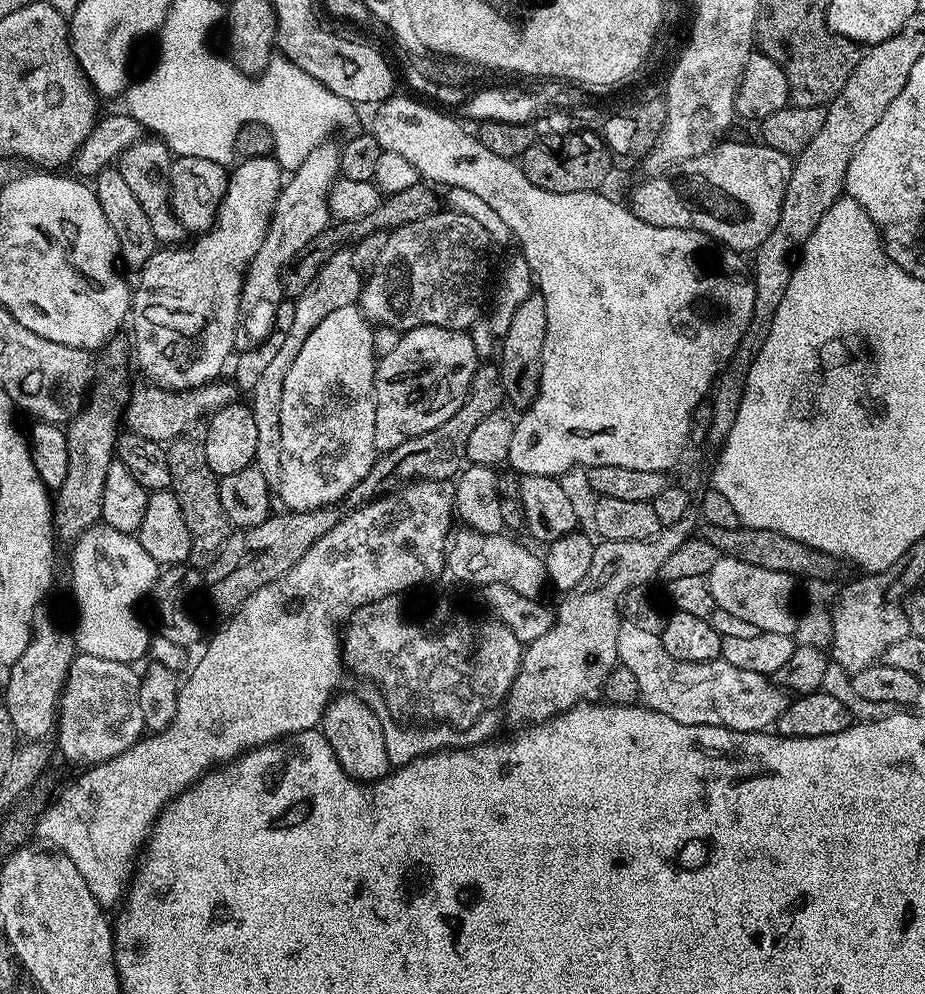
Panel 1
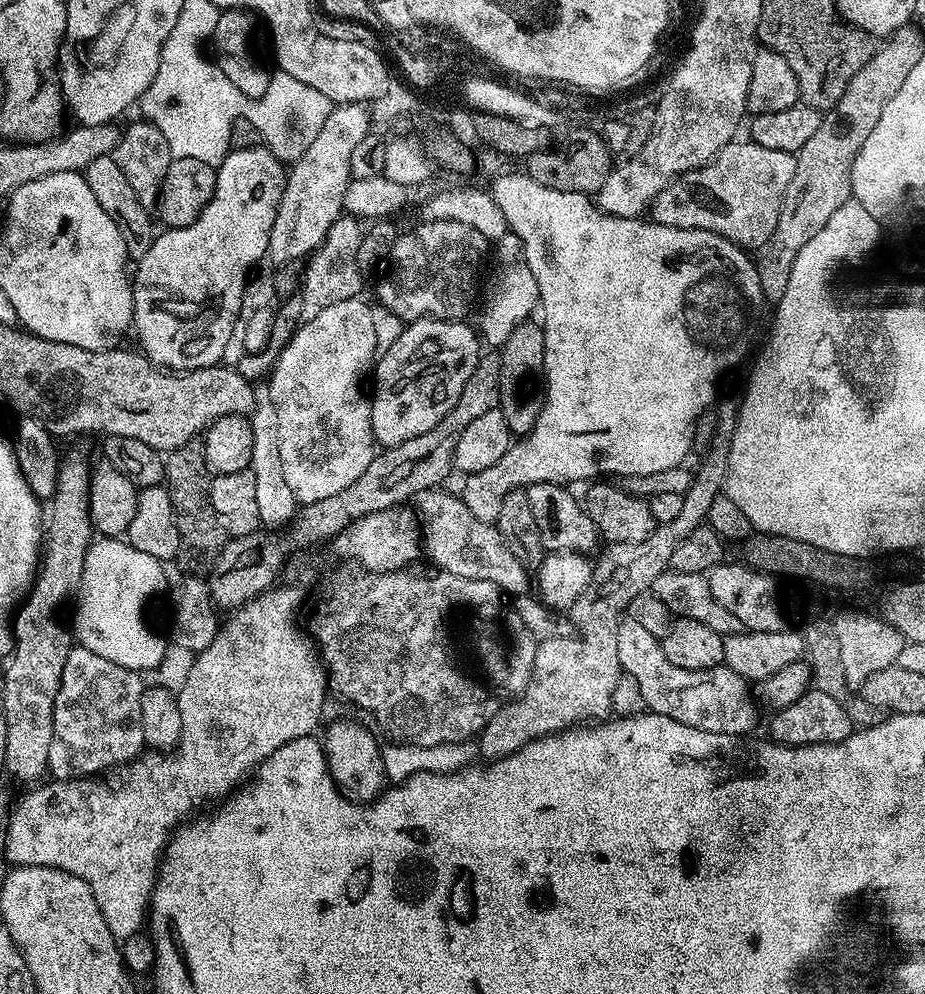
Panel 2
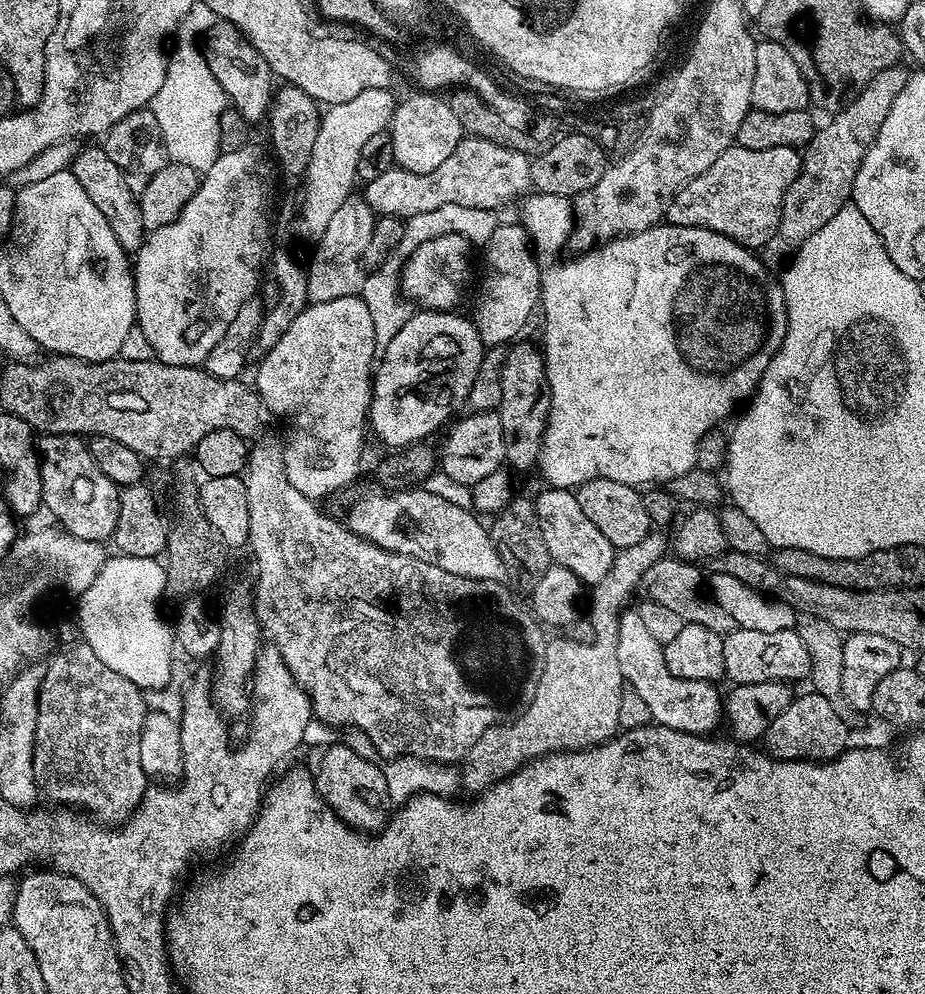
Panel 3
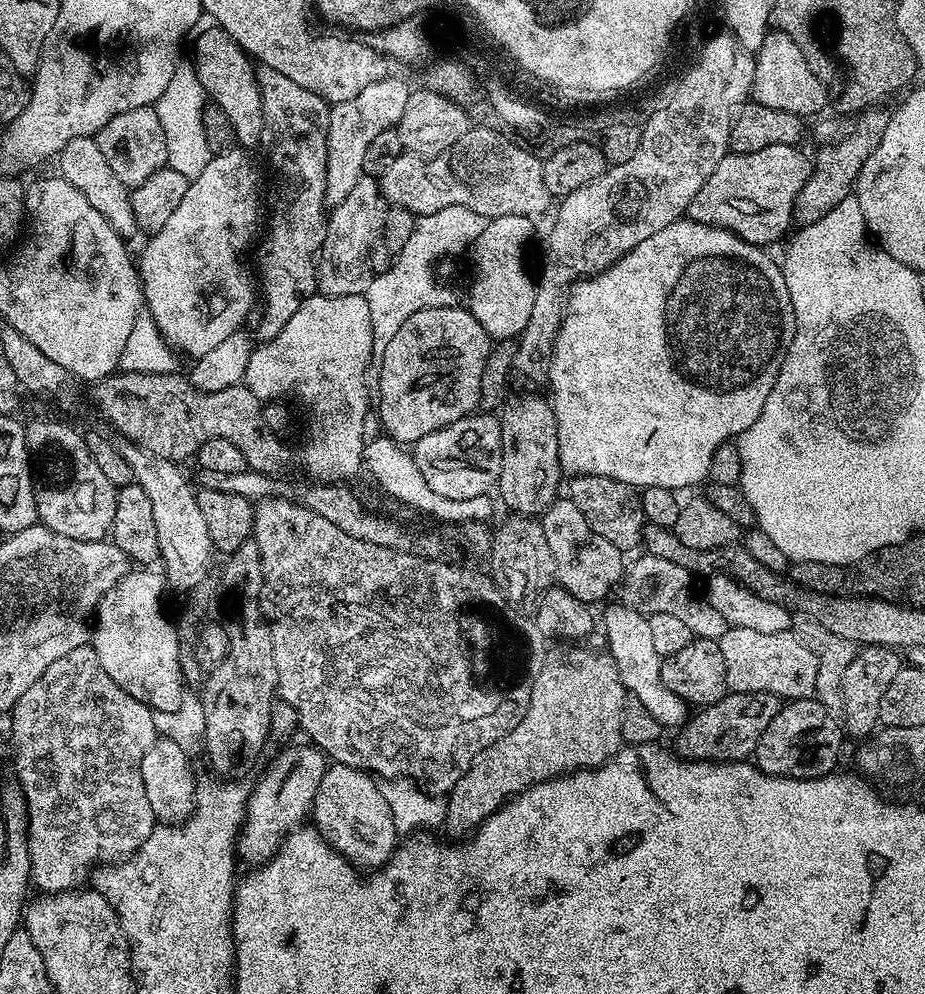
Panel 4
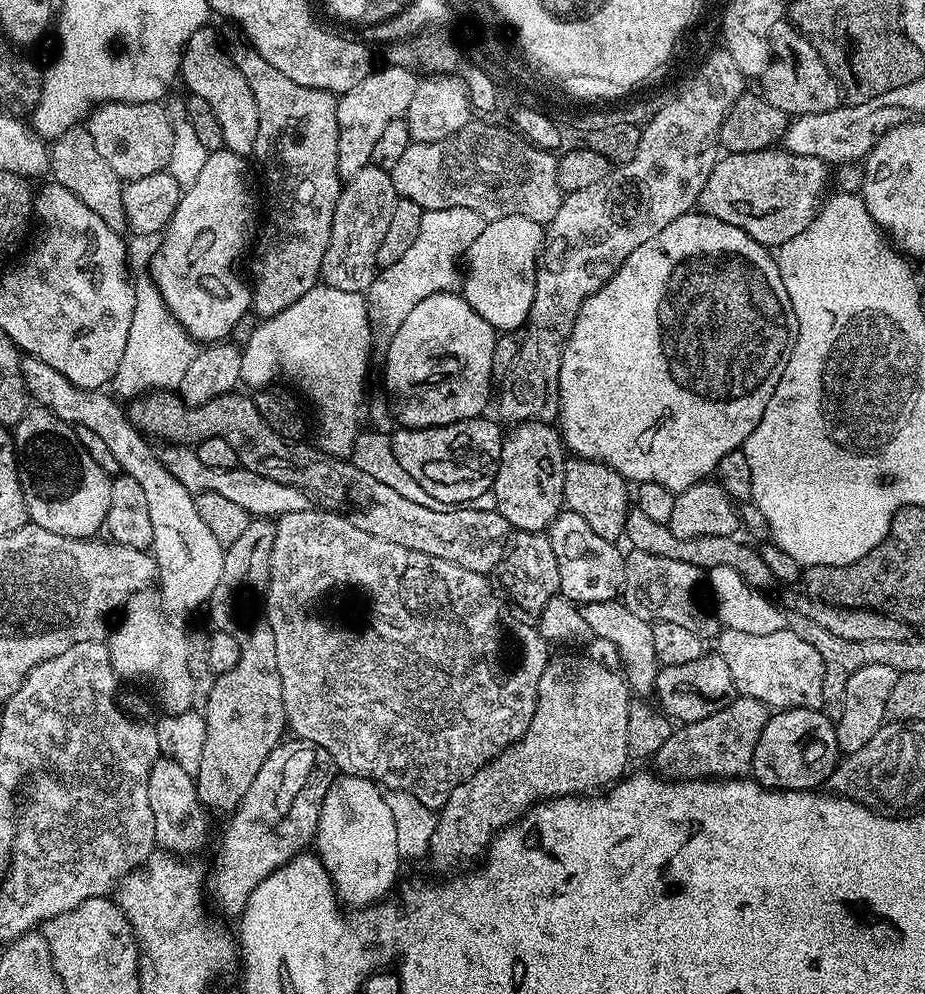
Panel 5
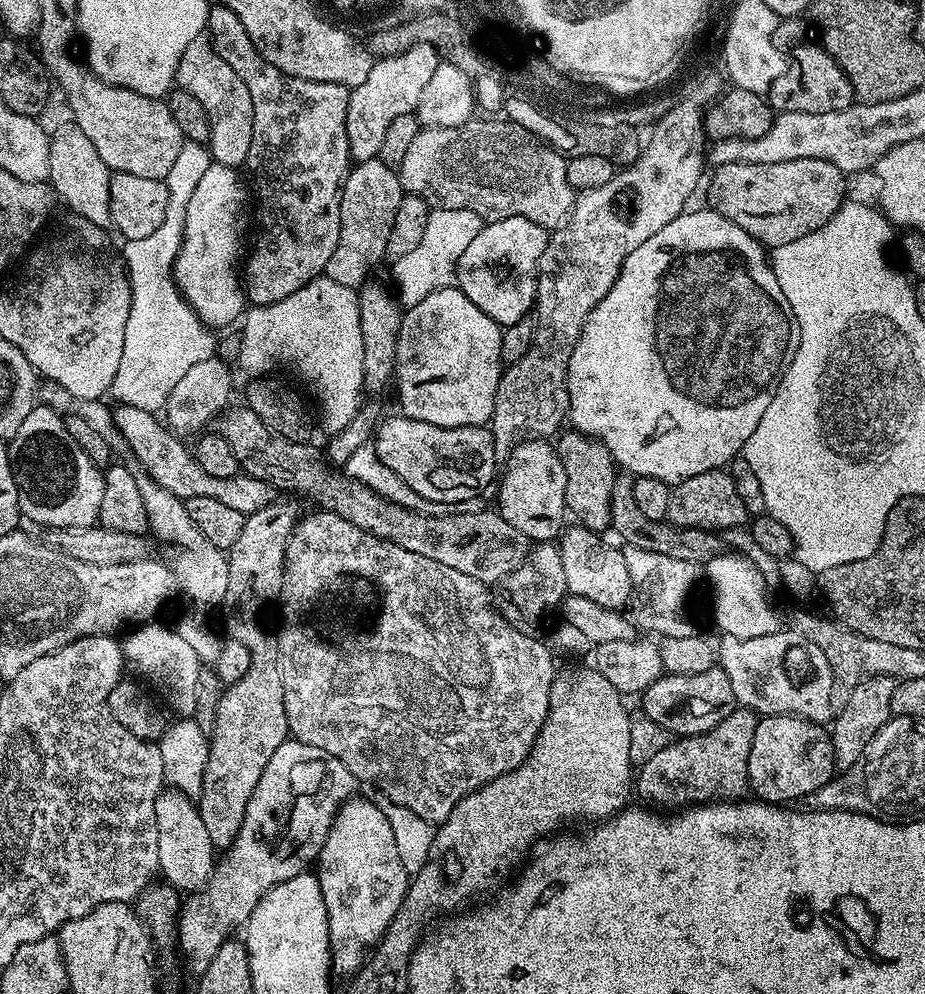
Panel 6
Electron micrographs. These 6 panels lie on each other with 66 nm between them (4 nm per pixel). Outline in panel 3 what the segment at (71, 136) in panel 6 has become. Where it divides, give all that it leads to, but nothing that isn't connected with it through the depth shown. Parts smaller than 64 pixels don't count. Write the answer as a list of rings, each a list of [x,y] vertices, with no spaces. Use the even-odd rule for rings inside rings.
[[[102,146],[81,147],[70,171],[74,174],[74,178],[78,178],[82,190],[86,190],[98,216],[100,212],[101,218],[105,220],[103,223],[110,230],[114,230],[114,238],[118,238],[122,250],[129,254],[139,252],[146,239],[146,229],[140,213],[140,202],[137,193],[132,192],[130,186],[126,186],[126,178],[122,178],[122,170],[118,170],[117,164],[110,159],[110,154],[106,154],[106,150]]]

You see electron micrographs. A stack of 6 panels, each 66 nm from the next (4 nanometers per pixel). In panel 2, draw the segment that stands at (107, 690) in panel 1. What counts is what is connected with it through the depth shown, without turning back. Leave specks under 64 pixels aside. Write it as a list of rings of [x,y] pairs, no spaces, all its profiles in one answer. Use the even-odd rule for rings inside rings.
[[[72,647],[66,666],[62,666],[62,678],[54,698],[47,771],[53,772],[51,775],[58,780],[96,778],[107,768],[124,766],[137,759],[145,747],[142,736],[145,685],[141,673],[118,666],[89,648]]]

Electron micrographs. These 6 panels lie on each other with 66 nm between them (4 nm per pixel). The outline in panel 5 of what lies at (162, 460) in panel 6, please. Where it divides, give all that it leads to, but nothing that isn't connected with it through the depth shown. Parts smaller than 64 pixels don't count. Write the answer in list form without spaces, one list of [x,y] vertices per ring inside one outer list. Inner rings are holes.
[[[165,443],[159,449],[158,455],[160,461],[166,466],[166,470],[170,470],[170,474],[174,474],[174,478],[178,478],[178,482],[182,482],[182,486],[186,486],[186,490],[190,490],[193,494],[208,492],[223,495],[233,503],[237,503],[253,517],[278,518],[286,513],[313,511],[313,497],[300,488],[286,486],[284,483],[276,482],[272,478],[265,478],[262,474],[239,466],[224,471],[214,470],[211,466],[202,466],[195,447],[186,444]]]

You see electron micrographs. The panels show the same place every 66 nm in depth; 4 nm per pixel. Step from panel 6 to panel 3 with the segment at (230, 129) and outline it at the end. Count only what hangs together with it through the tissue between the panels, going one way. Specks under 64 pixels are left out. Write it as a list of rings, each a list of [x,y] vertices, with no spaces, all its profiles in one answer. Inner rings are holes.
[[[217,19],[216,23],[210,26],[206,33],[207,40],[208,48],[206,44],[203,49],[204,57],[210,66],[210,74],[214,74],[218,86],[222,86],[222,90],[228,95],[229,105],[236,108],[242,118],[249,122],[263,121],[272,107],[274,77],[262,54],[250,47],[233,24],[222,19]]]

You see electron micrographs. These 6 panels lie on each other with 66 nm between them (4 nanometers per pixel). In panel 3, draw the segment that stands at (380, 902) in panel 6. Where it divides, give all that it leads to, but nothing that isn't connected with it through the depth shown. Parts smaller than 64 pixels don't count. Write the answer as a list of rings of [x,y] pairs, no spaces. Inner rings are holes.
[[[336,744],[325,750],[324,757],[320,760],[320,769],[315,769],[314,772],[316,793],[348,827],[364,834],[379,833],[388,823],[394,808],[388,798],[384,768],[379,763],[376,764],[371,764],[362,753],[355,752],[344,744]]]

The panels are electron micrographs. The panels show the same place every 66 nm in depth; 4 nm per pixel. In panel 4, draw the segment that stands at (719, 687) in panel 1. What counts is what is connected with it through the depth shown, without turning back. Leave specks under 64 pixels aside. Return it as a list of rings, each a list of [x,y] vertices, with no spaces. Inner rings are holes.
[[[613,602],[604,612],[602,631],[608,643],[607,655],[611,656],[618,666],[618,674],[624,683],[625,693],[637,697],[665,729],[679,729],[689,719],[690,705],[682,698],[678,698],[678,694],[671,692],[662,682],[660,677],[662,657],[658,650],[654,650],[648,616],[633,608],[627,608],[625,604]]]

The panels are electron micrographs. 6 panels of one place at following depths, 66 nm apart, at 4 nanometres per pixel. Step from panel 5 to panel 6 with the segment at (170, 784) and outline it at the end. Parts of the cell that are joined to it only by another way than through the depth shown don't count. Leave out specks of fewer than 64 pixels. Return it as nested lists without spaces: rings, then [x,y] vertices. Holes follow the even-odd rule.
[[[162,792],[155,800],[155,825],[158,826],[158,860],[161,877],[177,891],[201,891],[215,868],[216,849],[202,823],[199,809],[179,792]]]

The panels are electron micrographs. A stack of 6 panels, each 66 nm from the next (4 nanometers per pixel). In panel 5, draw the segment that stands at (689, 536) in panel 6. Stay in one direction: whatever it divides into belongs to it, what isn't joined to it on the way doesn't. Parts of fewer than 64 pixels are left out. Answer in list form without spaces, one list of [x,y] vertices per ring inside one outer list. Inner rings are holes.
[[[633,507],[626,518],[623,539],[629,540],[631,551],[641,552],[642,554],[654,554],[658,558],[671,558],[674,562],[687,562],[689,566],[698,566],[702,570],[717,568],[718,566],[730,566],[730,570],[738,570],[742,578],[751,586],[768,590],[768,587],[777,583],[774,574],[762,562],[759,551],[755,547],[751,548],[748,544],[743,544],[736,536],[723,536],[714,538],[678,538],[670,534],[667,524],[654,522],[647,514],[642,514],[642,510]]]

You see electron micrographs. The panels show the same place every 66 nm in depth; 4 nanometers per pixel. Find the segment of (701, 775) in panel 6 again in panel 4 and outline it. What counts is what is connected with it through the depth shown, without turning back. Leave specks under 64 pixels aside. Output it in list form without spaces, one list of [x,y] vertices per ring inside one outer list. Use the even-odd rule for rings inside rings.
[[[729,691],[718,702],[707,705],[679,729],[674,748],[690,760],[747,761],[756,751],[758,738],[770,726],[770,718],[782,707],[779,696],[765,692]]]

